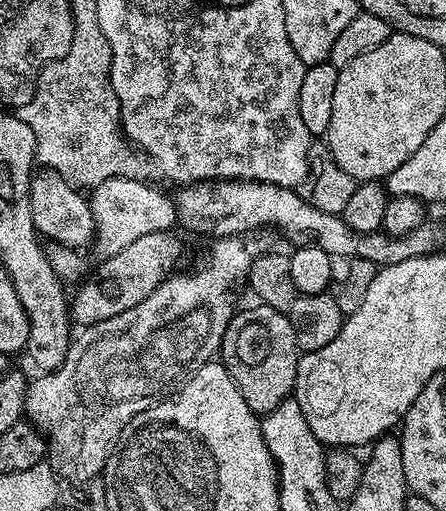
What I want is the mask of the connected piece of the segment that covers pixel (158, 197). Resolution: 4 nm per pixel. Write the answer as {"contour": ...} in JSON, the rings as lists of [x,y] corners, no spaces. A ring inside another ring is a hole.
{"contour":[[[115,176],[104,180],[97,188],[91,189],[90,203],[92,217],[96,223],[94,249],[97,257],[103,258],[118,254],[118,250],[130,246],[146,234],[167,232],[177,223],[176,205],[170,196],[151,188],[151,183],[142,180],[131,180],[125,176]]]}

